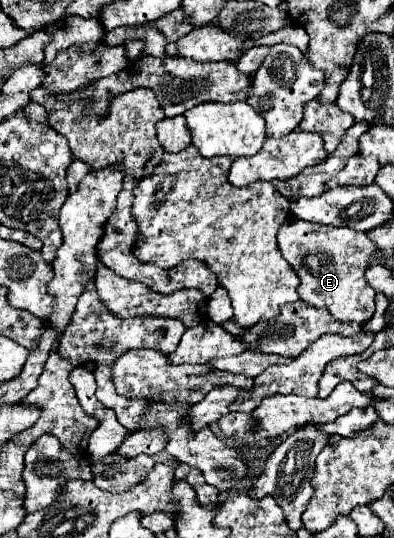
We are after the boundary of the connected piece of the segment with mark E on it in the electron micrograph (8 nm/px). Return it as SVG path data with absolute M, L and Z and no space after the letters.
M290 219L278 229L278 247L300 277L298 293L302 301L314 307L326 307L344 323L364 325L372 319L374 289L366 283L364 269L376 247L368 241L366 231L354 231L348 227L328 229L324 225Z

